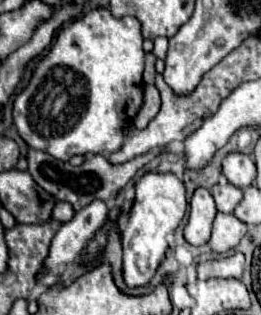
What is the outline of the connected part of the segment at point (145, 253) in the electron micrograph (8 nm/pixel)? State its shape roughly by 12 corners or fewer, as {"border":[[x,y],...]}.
{"border":[[173,172],[135,184],[123,242],[127,286],[145,286],[187,212]]}

